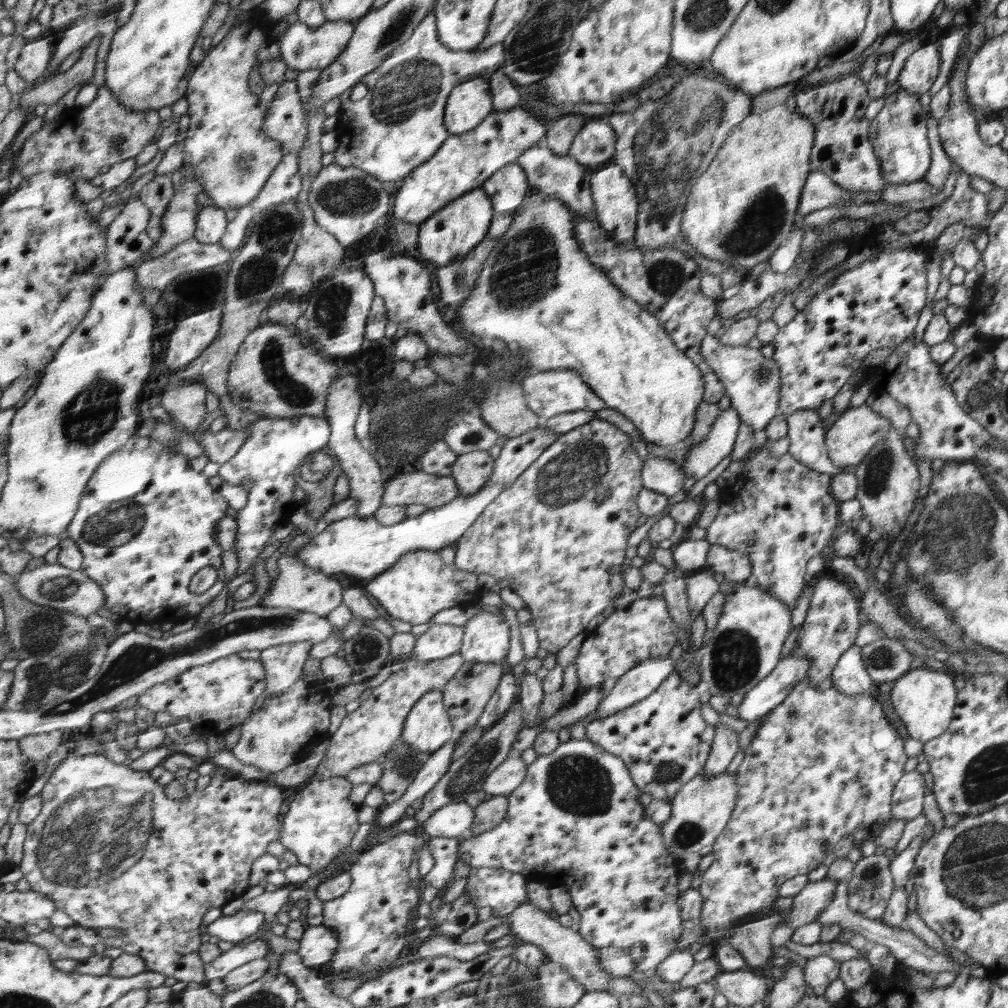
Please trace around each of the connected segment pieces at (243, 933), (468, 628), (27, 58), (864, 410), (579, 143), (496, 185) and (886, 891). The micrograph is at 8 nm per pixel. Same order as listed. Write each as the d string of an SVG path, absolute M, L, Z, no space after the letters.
M239 910L235 915L221 916L208 926L208 933L221 940L238 943L258 932L266 915L254 910Z
M497 612L474 614L463 626L459 653L464 662L504 665L510 650L510 624Z
M46 33L32 43L26 43L15 64L17 72L26 78L27 91L32 91L36 82L44 76L44 72L51 67L55 57L53 36Z
M864 404L858 407L849 407L826 430L825 445L827 452L836 465L854 468L855 465L863 462L864 458L880 442L880 439L888 434L888 430L891 430L892 426L888 418L880 416Z
M600 116L600 118L594 118L591 122L584 124L583 128L575 135L568 155L593 171L613 162L617 146L618 134L609 124L608 117Z
M517 162L496 171L481 188L494 204L496 214L514 211L526 198L529 183L524 169Z
M890 856L862 857L848 877L848 906L866 918L880 919L895 886Z

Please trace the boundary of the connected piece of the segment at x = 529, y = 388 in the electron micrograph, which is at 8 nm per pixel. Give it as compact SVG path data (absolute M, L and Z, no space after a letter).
M564 368L548 371L534 370L526 378L519 379L526 390L526 403L530 406L532 412L539 413L545 420L567 412L579 410L598 411L607 407L604 404L604 399L596 396L590 385L574 370L564 370Z

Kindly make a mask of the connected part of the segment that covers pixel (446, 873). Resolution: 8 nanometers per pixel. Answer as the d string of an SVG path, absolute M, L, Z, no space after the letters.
M427 837L426 844L435 863L430 872L422 877L423 886L441 889L450 881L458 857L458 840L458 837Z

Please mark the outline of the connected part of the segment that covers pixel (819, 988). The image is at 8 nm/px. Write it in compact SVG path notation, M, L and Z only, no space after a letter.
M827 955L807 959L803 974L809 991L817 996L825 997L824 992L828 984L839 978L840 965L840 961Z

